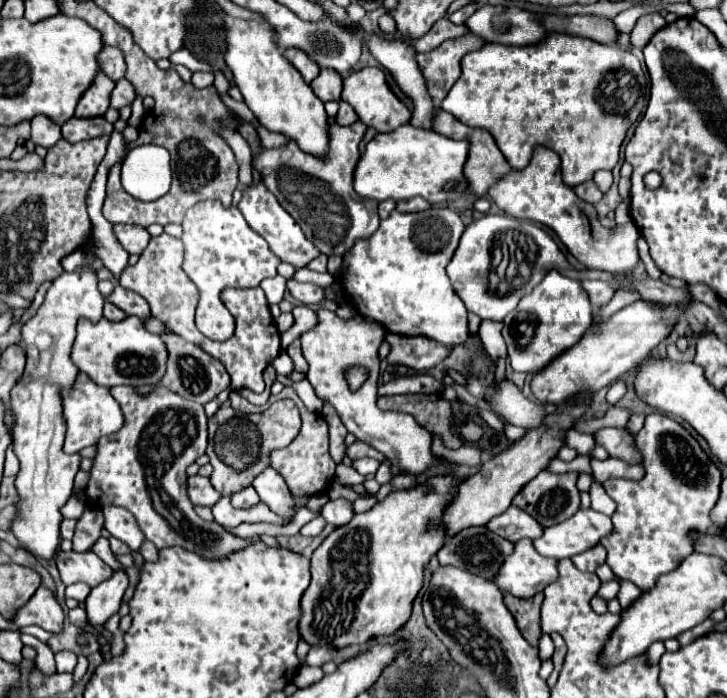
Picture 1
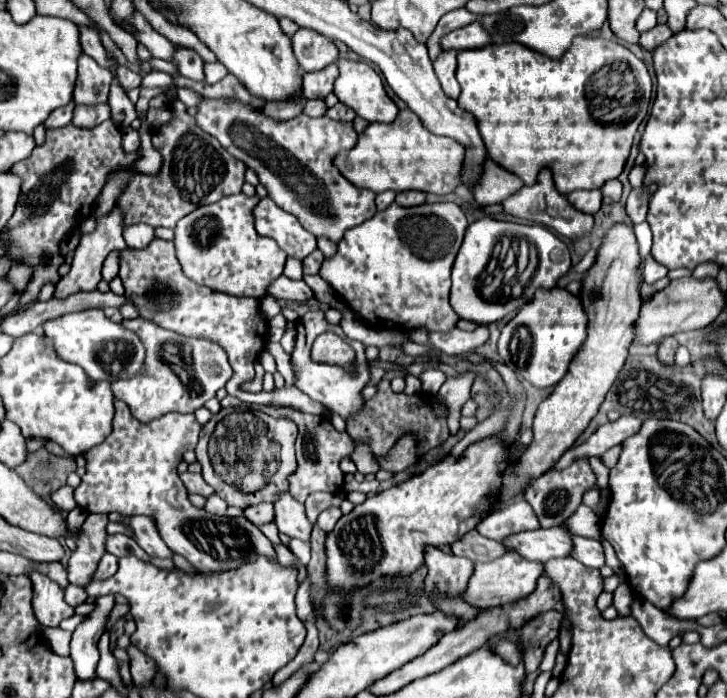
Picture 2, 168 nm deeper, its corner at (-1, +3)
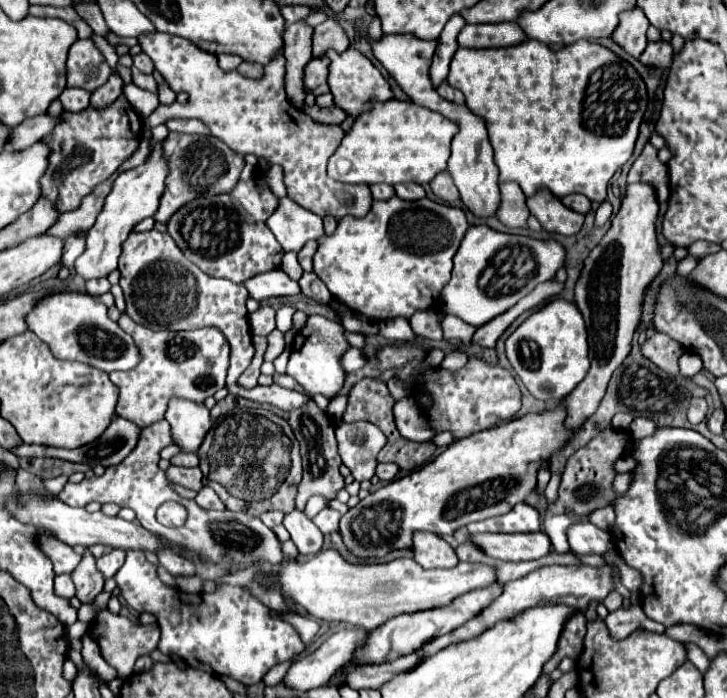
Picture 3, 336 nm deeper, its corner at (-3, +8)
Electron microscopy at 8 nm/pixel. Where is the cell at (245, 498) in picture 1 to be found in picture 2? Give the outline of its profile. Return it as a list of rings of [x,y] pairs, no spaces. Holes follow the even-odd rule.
[[[260,502],[256,506],[248,506],[244,510],[244,516],[252,522],[252,524],[264,524],[264,522],[272,522],[274,520],[274,508],[272,504],[266,504],[266,502]]]

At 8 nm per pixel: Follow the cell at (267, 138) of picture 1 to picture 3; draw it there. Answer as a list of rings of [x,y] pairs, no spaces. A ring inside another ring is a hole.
[[[296,21],[284,31],[284,55],[286,55],[286,93],[290,101],[300,107],[304,103],[304,83],[302,73],[306,63],[312,59],[310,53],[310,37],[314,27],[306,25],[306,21]]]

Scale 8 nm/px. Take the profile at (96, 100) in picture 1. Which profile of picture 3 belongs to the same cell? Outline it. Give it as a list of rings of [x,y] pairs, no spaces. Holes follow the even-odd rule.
[[[78,39],[68,53],[68,85],[94,91],[104,85],[112,73],[100,49],[92,39]]]

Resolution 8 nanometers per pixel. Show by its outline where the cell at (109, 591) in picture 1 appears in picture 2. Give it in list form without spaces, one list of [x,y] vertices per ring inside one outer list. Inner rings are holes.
[[[98,596],[94,600],[94,610],[86,616],[86,620],[76,626],[70,642],[70,658],[74,660],[74,670],[80,680],[88,680],[96,676],[98,664],[98,640],[106,630],[106,622],[114,608],[114,596]]]

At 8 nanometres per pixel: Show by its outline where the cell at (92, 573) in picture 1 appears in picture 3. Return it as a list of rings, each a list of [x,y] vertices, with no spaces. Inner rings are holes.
[[[122,551],[106,553],[106,555],[102,555],[100,559],[96,559],[96,567],[98,567],[98,571],[100,571],[106,579],[110,579],[110,577],[114,577],[114,575],[118,573],[118,569],[122,567],[124,557],[126,557],[126,553],[122,553]]]

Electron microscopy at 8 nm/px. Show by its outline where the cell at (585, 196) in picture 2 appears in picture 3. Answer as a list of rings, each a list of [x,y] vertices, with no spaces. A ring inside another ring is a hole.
[[[572,193],[572,195],[566,195],[560,199],[568,209],[572,211],[578,211],[578,213],[588,213],[590,211],[590,199],[586,199],[584,195],[578,195],[578,193]]]

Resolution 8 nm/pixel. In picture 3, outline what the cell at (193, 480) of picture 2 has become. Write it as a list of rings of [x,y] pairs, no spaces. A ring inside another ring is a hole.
[[[170,465],[166,469],[166,475],[176,485],[182,485],[182,487],[188,487],[188,489],[194,489],[194,491],[202,489],[202,471],[198,467],[190,469],[190,467],[174,467],[174,465]]]

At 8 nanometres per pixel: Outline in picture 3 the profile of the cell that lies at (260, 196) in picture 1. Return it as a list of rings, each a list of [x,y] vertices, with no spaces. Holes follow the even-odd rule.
[[[280,199],[278,209],[266,221],[284,251],[298,253],[306,241],[320,239],[324,235],[322,217],[306,211],[292,199]]]

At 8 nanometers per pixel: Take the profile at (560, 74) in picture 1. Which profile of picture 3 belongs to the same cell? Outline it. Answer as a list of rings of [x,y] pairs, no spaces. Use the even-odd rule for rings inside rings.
[[[534,39],[506,49],[460,47],[452,57],[448,83],[460,89],[468,109],[486,121],[500,181],[516,181],[526,197],[532,197],[544,187],[558,199],[570,193],[582,193],[590,201],[602,203],[608,181],[634,151],[638,127],[648,103],[646,85],[636,69],[606,47],[588,41],[578,41],[558,51]]]

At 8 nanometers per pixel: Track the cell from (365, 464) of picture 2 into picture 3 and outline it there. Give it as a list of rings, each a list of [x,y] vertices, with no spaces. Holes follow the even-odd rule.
[[[368,421],[358,423],[338,423],[336,439],[340,447],[340,457],[344,465],[352,471],[352,477],[362,483],[364,479],[374,477],[374,469],[378,465],[376,455],[384,447],[384,433]]]

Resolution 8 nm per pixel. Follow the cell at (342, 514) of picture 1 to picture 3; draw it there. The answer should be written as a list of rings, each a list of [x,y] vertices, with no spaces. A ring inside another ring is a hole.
[[[322,509],[314,519],[314,525],[324,533],[324,535],[328,535],[328,533],[334,533],[334,531],[338,531],[338,521],[340,521],[340,513],[338,511],[334,511],[334,509]]]

